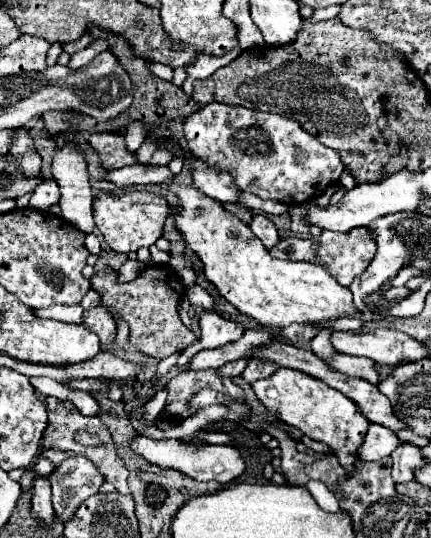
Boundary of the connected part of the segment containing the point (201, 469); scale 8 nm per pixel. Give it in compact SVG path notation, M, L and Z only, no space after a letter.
M137 437L133 441L133 451L141 457L145 457L147 461L159 465L161 469L177 469L189 477L193 477L195 481L219 481L221 485L237 479L243 471L245 471L245 461L239 453L237 447L231 445L205 445L205 447L189 447L183 441L153 441L147 437Z

